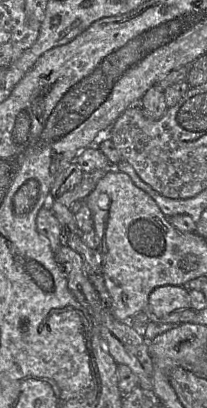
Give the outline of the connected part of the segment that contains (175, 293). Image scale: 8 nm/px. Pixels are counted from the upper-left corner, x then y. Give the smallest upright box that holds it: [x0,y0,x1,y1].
[147,285,190,320]

